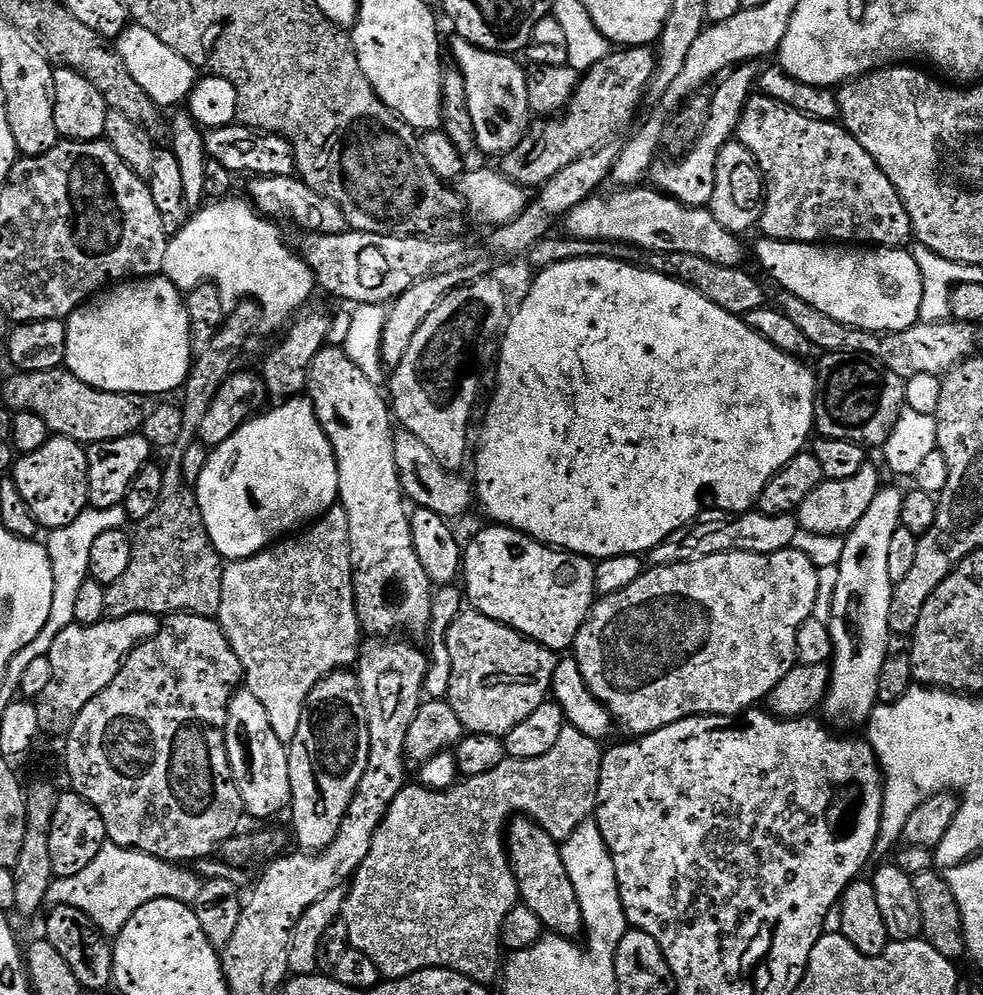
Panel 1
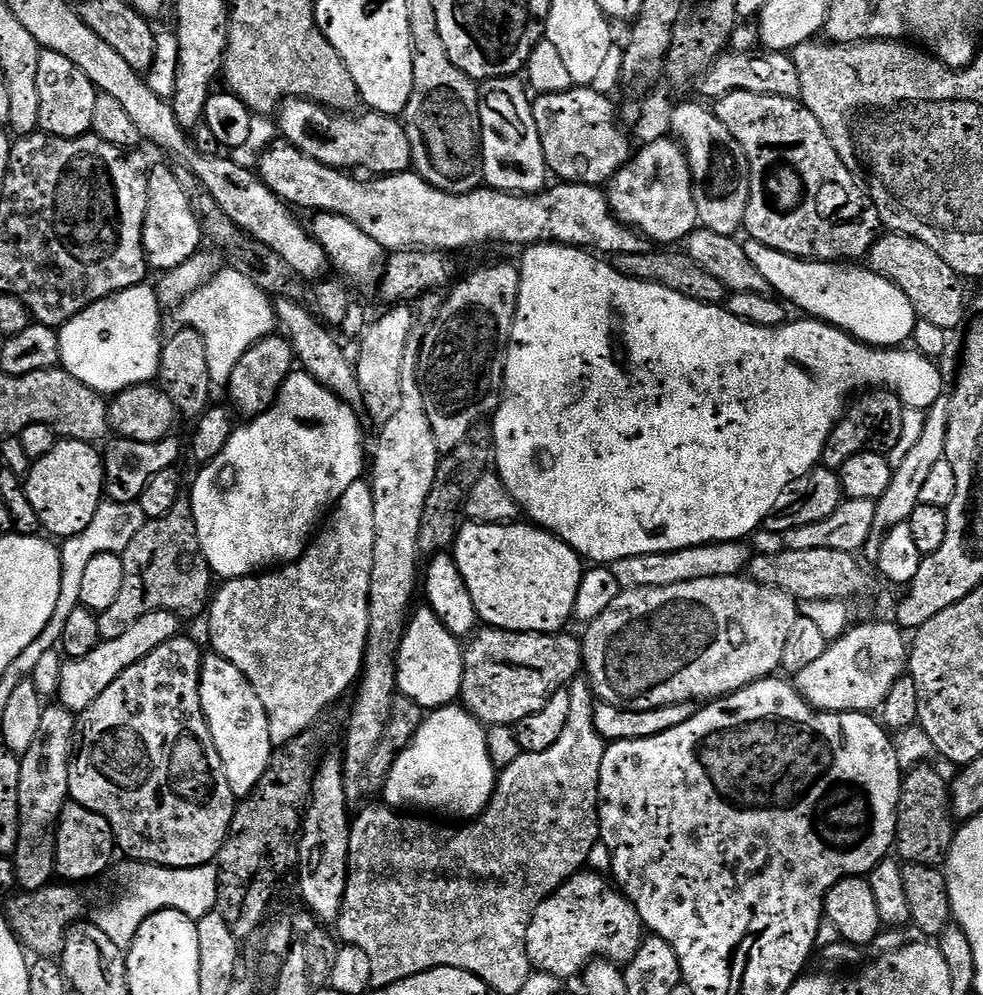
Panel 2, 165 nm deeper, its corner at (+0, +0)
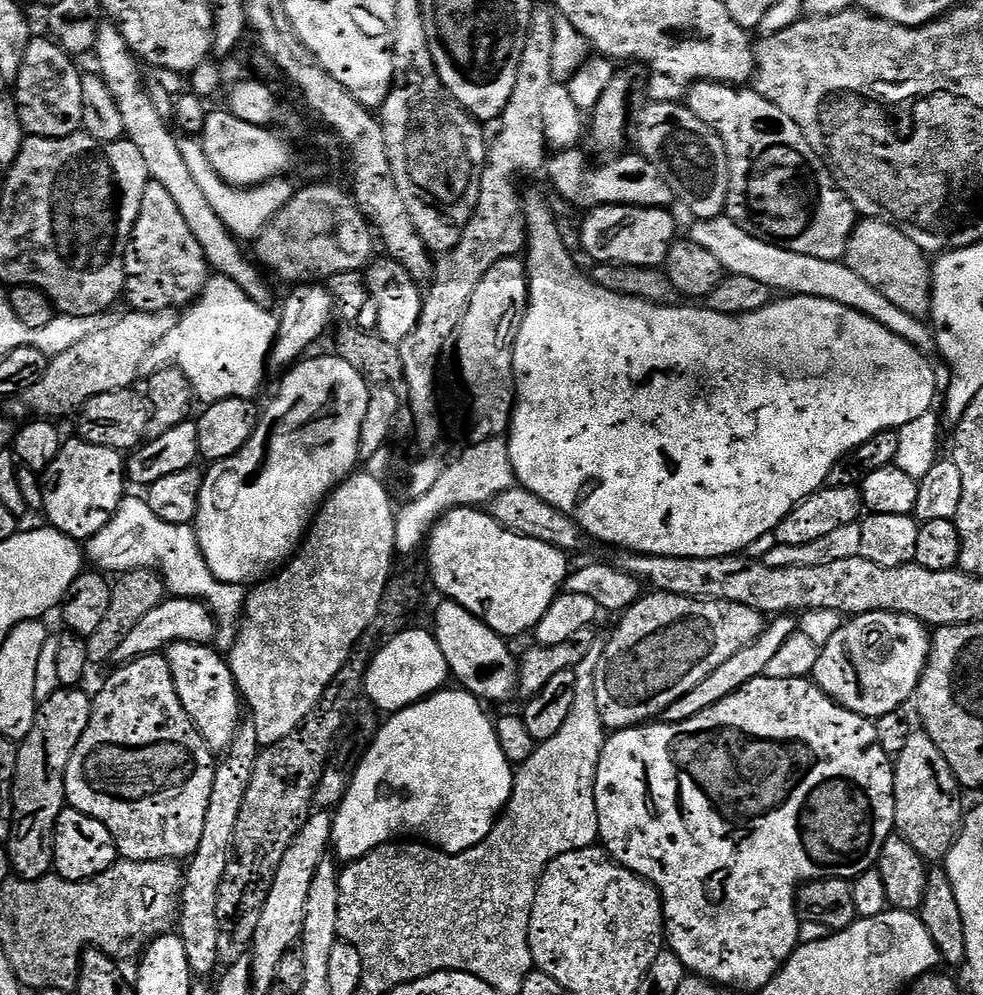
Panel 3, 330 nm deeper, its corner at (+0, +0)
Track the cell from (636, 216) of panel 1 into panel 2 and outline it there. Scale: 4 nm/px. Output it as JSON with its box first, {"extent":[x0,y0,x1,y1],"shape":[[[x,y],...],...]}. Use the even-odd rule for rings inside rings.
{"extent":[258,143,650,254],"shape":[[[279,143],[266,149],[260,156],[258,175],[265,186],[274,190],[277,198],[293,209],[312,208],[316,212],[329,212],[342,218],[350,218],[350,222],[354,222],[358,230],[370,234],[370,238],[374,238],[374,242],[381,244],[389,253],[427,250],[456,254],[459,248],[468,248],[471,244],[488,244],[491,240],[501,240],[504,244],[524,244],[523,246],[555,242],[567,244],[570,248],[591,250],[596,254],[638,254],[649,251],[650,248],[649,241],[635,228],[623,224],[612,213],[605,189],[600,186],[556,182],[539,194],[500,192],[496,188],[481,186],[474,192],[455,196],[430,186],[430,182],[426,182],[414,170],[366,178],[368,180],[355,180],[352,177],[355,175],[323,165],[292,144]]]}

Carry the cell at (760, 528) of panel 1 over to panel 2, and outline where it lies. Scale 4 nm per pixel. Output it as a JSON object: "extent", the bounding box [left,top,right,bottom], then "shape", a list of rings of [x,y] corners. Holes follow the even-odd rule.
{"extent":[610,540,753,589],"shape":[[[727,540],[721,544],[690,546],[677,552],[638,554],[630,558],[618,558],[610,567],[614,578],[620,583],[621,589],[674,586],[674,582],[690,582],[694,578],[739,576],[747,569],[753,555],[753,549],[747,543],[738,540]]]}

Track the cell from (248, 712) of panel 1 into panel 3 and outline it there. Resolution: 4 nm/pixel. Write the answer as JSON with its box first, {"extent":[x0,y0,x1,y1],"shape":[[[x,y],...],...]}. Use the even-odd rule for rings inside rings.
{"extent":[166,644,242,753],"shape":[[[173,644],[166,655],[178,698],[186,714],[190,714],[194,726],[213,753],[227,752],[242,723],[242,697],[227,659],[215,647],[207,644]]]}

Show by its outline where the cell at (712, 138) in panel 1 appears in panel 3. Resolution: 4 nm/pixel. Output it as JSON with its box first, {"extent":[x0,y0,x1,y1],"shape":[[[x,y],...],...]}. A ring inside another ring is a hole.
{"extent":[580,204,677,268],"shape":[[[602,204],[591,209],[580,228],[580,244],[596,264],[618,264],[639,268],[660,268],[677,239],[676,220],[666,208],[635,208],[621,204]]]}

